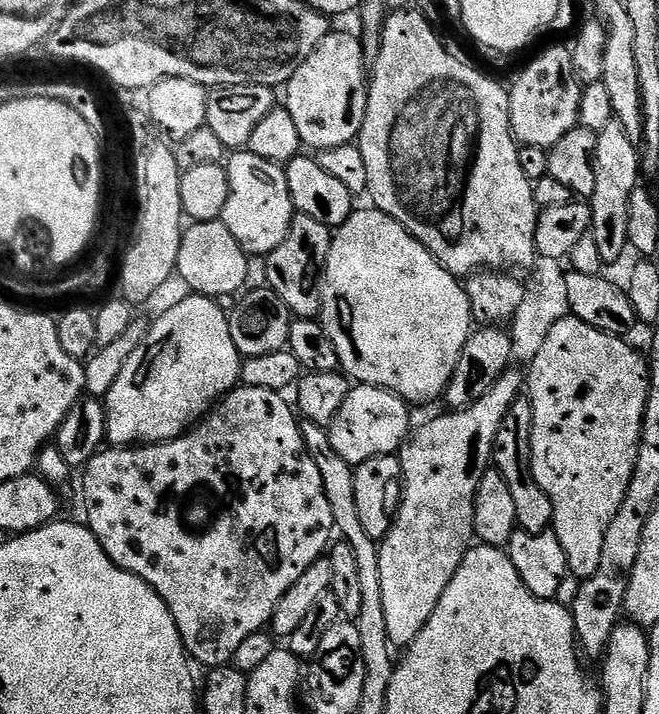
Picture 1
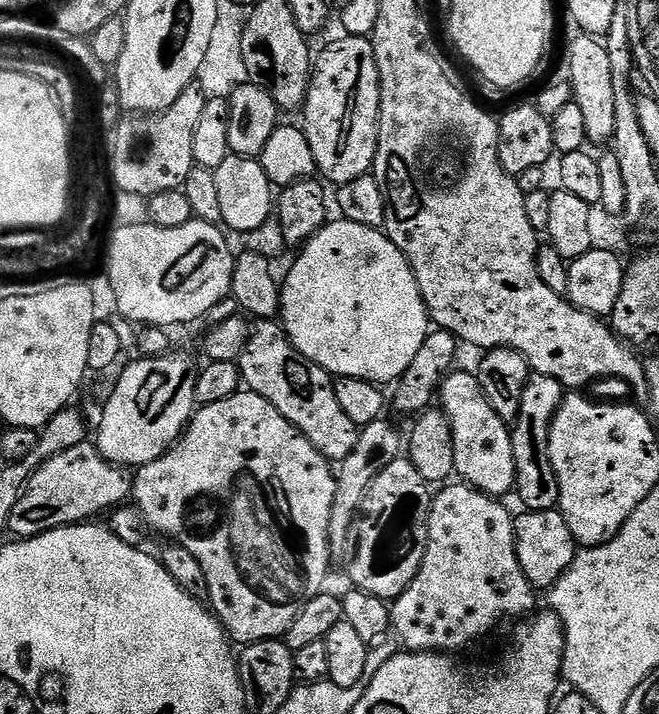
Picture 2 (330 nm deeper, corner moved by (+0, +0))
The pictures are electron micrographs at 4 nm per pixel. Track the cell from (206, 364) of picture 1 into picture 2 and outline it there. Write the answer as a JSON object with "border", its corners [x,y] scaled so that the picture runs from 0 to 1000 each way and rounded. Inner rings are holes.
{"border":[[[276,494],[206,501],[206,506],[178,529],[176,539],[158,566],[158,578],[152,583],[152,601],[147,605],[144,601],[143,605],[146,629],[168,650],[205,658],[214,650],[226,650],[247,639],[273,615],[297,570],[297,521]]]}

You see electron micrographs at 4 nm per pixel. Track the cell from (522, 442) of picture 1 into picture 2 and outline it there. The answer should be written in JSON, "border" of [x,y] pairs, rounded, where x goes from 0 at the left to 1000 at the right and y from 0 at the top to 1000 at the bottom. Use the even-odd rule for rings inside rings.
{"border":[[[807,521],[798,541],[792,546],[792,557],[786,569],[786,585],[775,595],[777,629],[783,648],[781,693],[789,693],[794,710],[803,717],[836,717],[850,704],[847,669],[841,664],[841,653],[835,647],[832,615],[841,580],[856,562],[859,545],[847,535],[847,529],[835,529],[829,524]]]}

